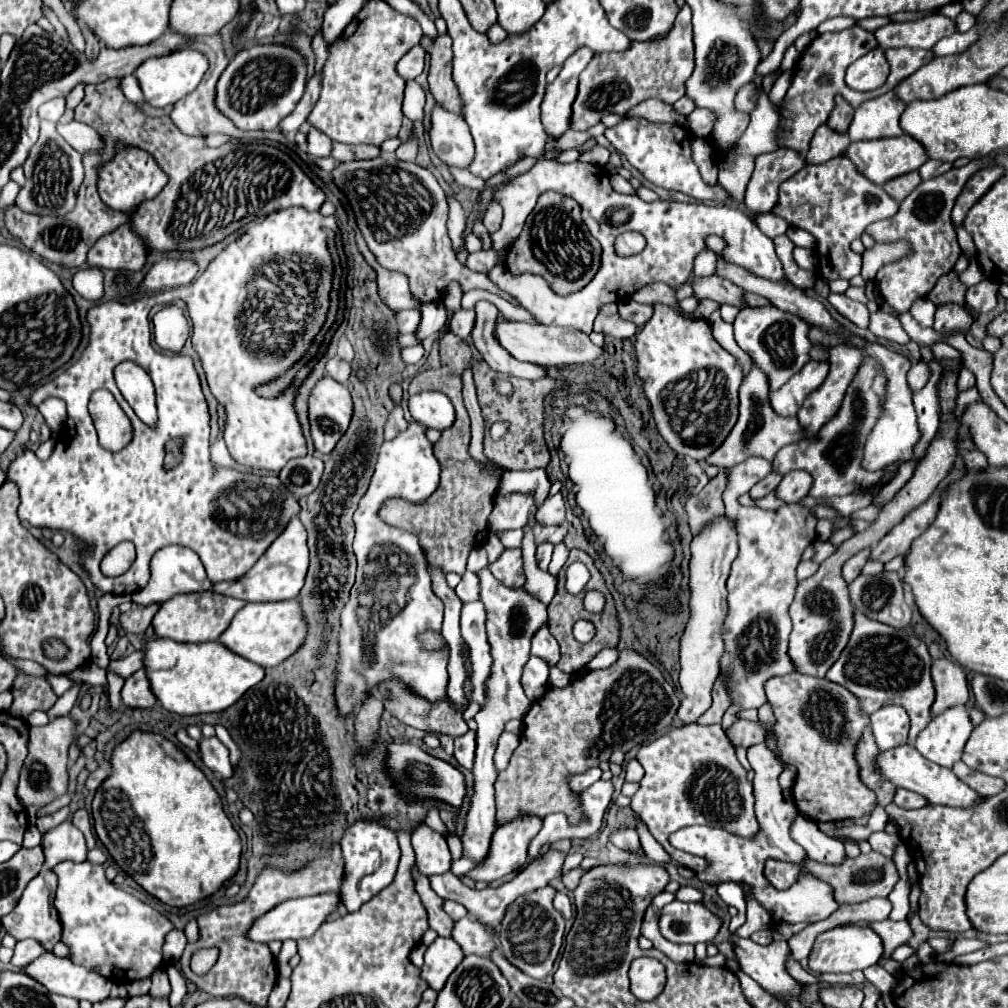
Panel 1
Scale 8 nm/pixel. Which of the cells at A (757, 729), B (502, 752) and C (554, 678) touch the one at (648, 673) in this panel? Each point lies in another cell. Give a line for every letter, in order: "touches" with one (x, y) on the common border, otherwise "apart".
A: apart
B: touches (511, 756)
C: touches (562, 686)

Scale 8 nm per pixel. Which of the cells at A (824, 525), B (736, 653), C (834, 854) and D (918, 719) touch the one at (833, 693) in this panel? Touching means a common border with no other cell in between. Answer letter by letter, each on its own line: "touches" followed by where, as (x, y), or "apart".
A: apart
B: touches (771, 678)
C: touches (806, 816)
D: touches (851, 692)

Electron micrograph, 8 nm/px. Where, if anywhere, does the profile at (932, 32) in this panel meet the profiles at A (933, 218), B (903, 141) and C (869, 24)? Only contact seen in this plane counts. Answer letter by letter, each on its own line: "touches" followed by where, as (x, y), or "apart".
A: apart
B: apart
C: touches (884, 26)

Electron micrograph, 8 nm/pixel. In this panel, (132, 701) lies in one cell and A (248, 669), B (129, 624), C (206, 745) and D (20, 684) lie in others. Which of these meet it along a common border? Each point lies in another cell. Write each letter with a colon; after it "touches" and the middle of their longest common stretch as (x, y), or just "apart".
A: touches (150, 684)
B: apart
C: apart
D: apart

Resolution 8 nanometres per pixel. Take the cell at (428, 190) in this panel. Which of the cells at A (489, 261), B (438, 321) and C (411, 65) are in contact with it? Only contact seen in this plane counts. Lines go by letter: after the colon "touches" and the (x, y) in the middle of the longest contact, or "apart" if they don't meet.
A: touches (475, 271)
B: touches (430, 302)
C: apart

